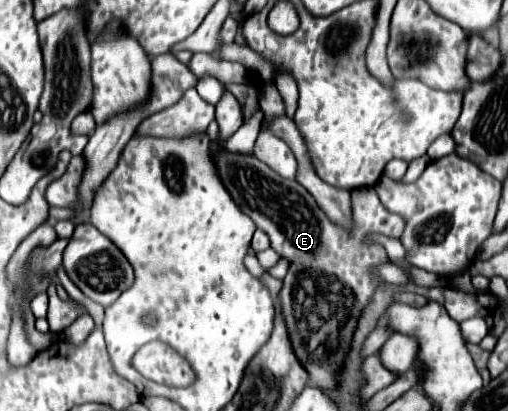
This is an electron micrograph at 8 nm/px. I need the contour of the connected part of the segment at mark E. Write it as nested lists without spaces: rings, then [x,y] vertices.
[[[223,150],[215,154],[215,160],[219,176],[233,200],[255,222],[255,226],[269,236],[273,242],[271,248],[291,262],[279,300],[299,362],[303,362],[315,386],[335,388],[335,376],[349,352],[357,318],[369,304],[375,286],[381,282],[377,276],[369,274],[369,268],[387,260],[385,248],[377,242],[367,242],[367,236],[385,234],[399,238],[403,232],[403,220],[381,206],[375,188],[355,188],[351,192],[355,228],[353,232],[347,232],[323,214],[313,196],[299,182],[279,178],[279,174],[255,156]]]

